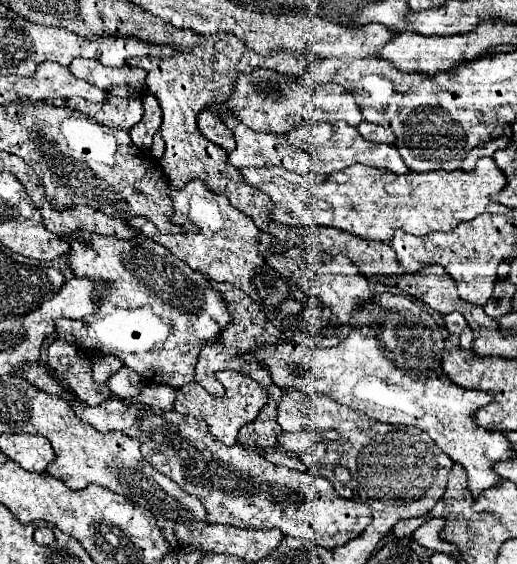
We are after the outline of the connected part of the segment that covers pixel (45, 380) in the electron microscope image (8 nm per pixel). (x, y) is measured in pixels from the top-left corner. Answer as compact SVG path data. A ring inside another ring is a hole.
M38 362L20 368L16 374L24 376L48 394L64 394L64 398L72 400L76 414L80 414L80 418L96 430L120 430L126 436L138 438L144 460L148 460L148 464L158 472L172 478L184 492L196 496L206 508L208 524L254 530L278 528L288 536L304 538L312 544L320 544L322 548L336 548L362 534L372 520L372 510L368 510L368 506L336 494L330 480L312 472L274 466L256 450L246 450L240 444L224 446L208 432L202 420L180 412L156 410L152 406L140 414L140 406L132 406L128 400L116 398L94 408L84 406L50 376L44 364Z

